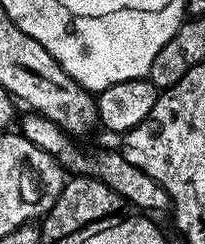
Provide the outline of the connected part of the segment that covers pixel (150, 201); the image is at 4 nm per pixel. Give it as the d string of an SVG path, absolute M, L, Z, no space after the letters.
M39 114L27 115L19 117L18 131L20 135L26 137L30 142L34 142L34 146L38 146L38 150L46 150L46 154L50 154L50 158L59 162L65 173L72 176L92 176L95 180L105 182L120 197L124 198L127 205L131 207L133 205L136 207L133 209L142 212L151 212L150 210L167 211L171 207L171 200L169 195L166 194L165 188L150 178L144 171L130 165L121 151L100 150L95 156L94 153L87 152L84 148L76 148L71 141L73 139L53 120L47 120L45 116Z

